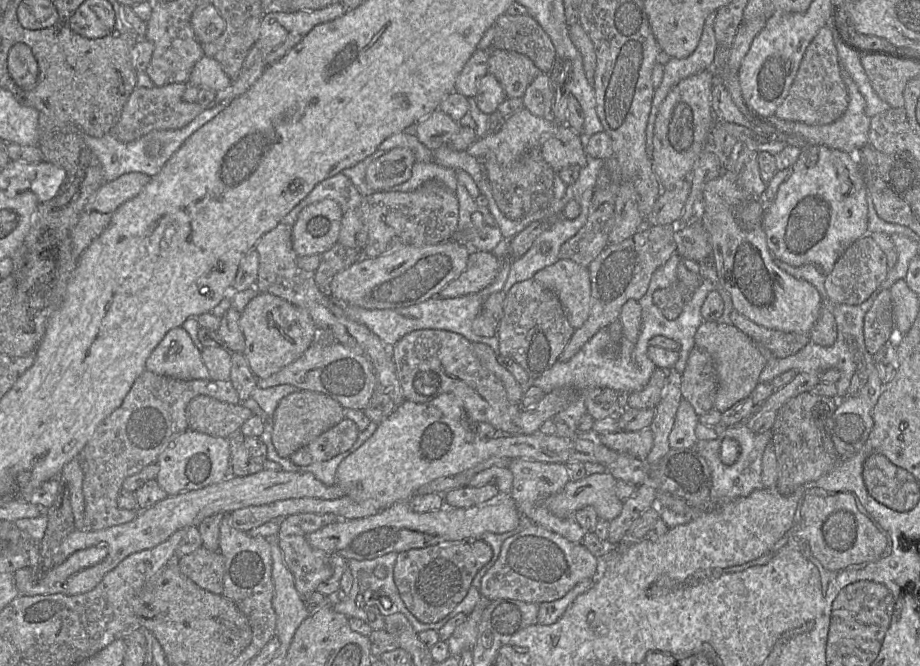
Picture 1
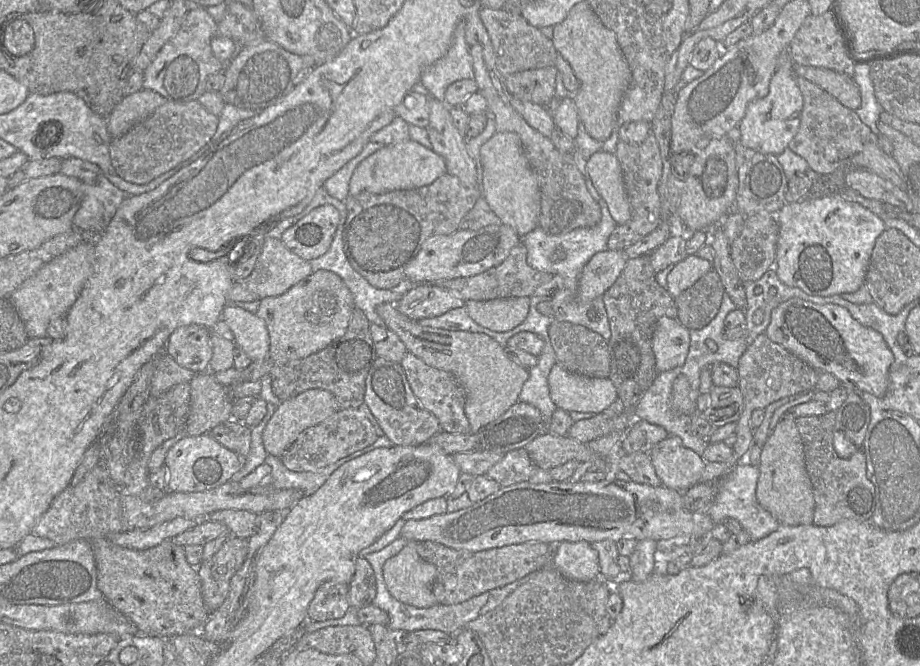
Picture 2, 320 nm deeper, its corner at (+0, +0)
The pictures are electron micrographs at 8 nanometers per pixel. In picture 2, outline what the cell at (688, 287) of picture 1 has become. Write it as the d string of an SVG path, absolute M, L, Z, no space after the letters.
M714 269L710 270L674 297L677 320L688 329L704 328L718 314L724 294L725 289L718 273Z

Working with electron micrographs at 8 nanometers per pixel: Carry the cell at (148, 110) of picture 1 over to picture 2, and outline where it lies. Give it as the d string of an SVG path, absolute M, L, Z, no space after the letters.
M167 100L126 134L111 139L111 163L117 174L126 181L147 184L206 146L215 135L218 122L219 117L206 110L197 100Z

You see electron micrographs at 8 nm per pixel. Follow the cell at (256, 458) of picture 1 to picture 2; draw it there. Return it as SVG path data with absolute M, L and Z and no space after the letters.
M235 419L227 420L210 430L211 435L224 447L234 451L244 459L251 445L251 428Z

